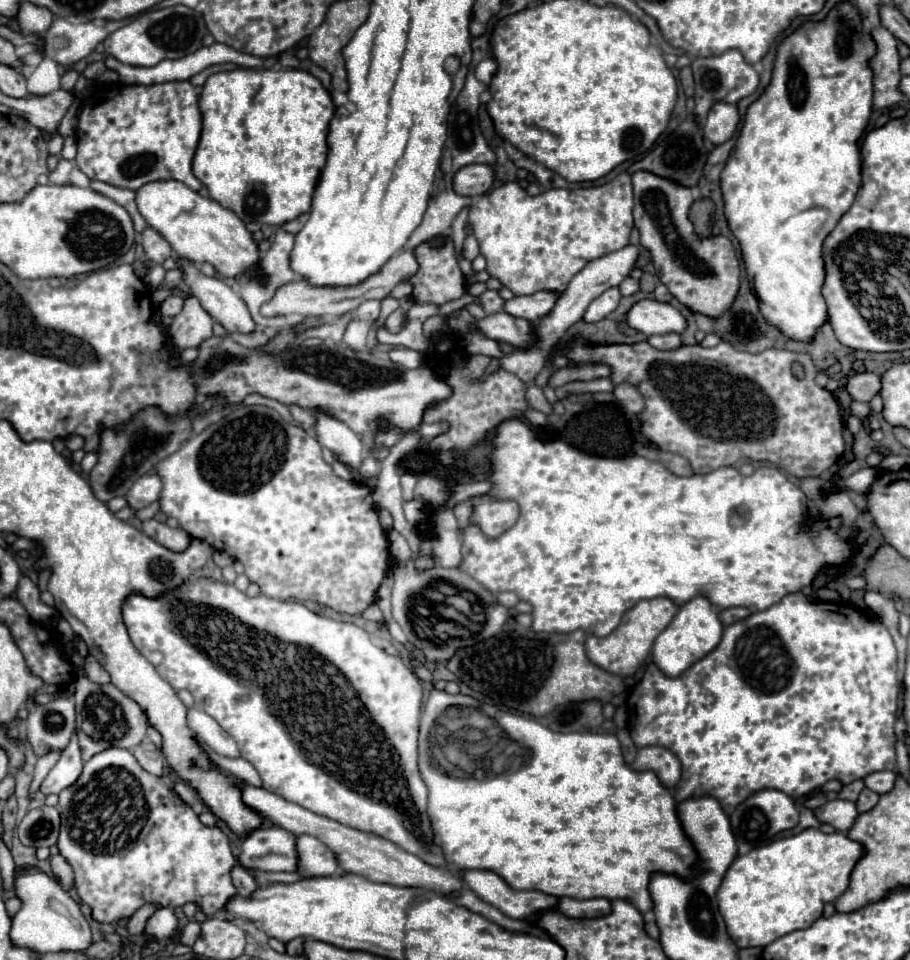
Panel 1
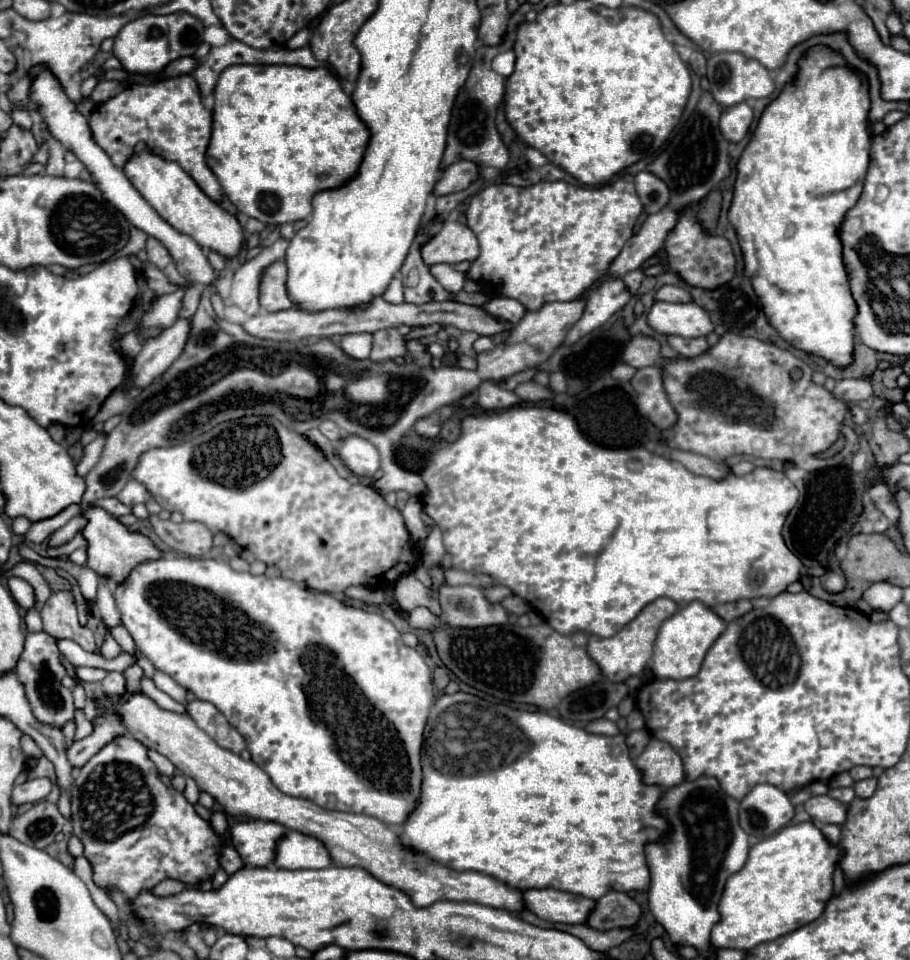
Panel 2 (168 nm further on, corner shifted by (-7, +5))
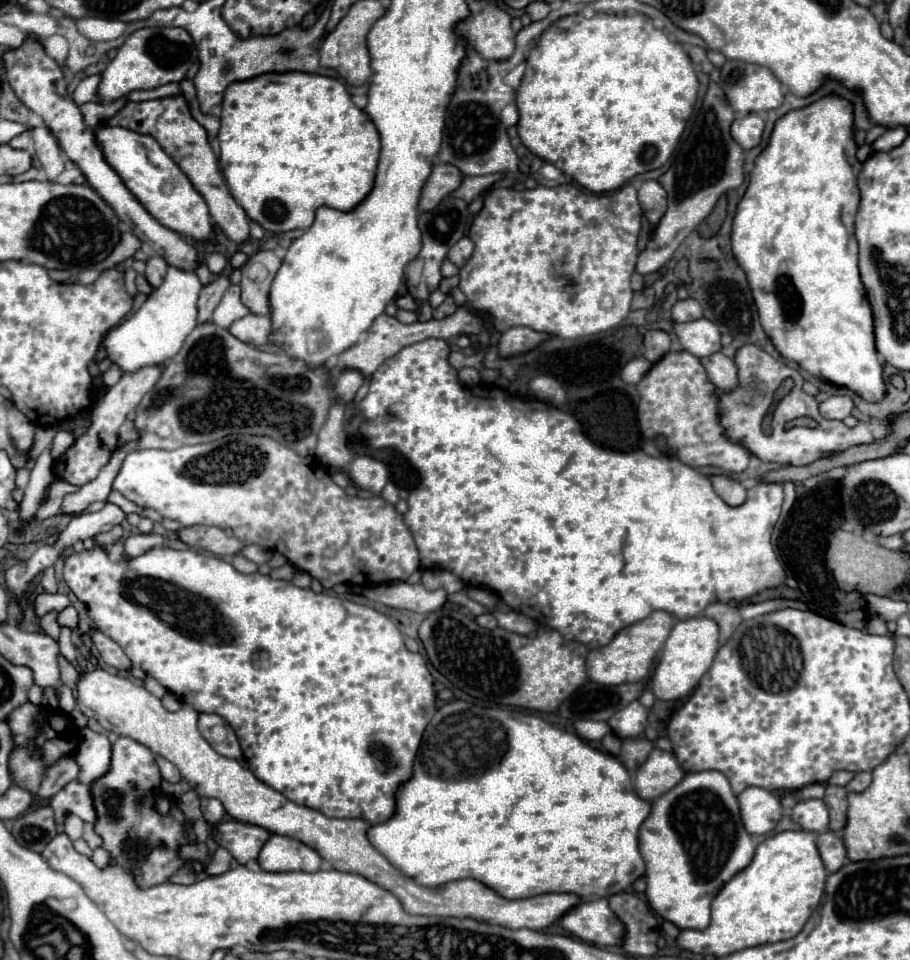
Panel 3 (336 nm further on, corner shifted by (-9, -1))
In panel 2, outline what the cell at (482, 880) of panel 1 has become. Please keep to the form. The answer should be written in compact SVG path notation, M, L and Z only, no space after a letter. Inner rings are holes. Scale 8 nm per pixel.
M529 889L525 891L525 899L529 899L529 911L549 923L563 925L585 925L597 905L595 899L555 889Z

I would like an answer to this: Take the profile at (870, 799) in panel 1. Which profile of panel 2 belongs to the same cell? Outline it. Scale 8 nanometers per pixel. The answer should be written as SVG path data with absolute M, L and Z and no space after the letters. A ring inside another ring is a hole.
M869 777L869 779L863 779L863 781L857 781L855 785L853 785L853 789L855 789L855 795L857 797L871 797L873 793L875 793L875 787L877 787L877 777Z

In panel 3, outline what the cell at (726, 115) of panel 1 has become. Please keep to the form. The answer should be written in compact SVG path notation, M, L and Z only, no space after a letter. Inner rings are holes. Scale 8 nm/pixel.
M749 113L741 119L735 119L731 125L731 137L735 137L735 141L743 147L743 149L751 149L761 141L761 133L763 133L765 121L761 115Z

